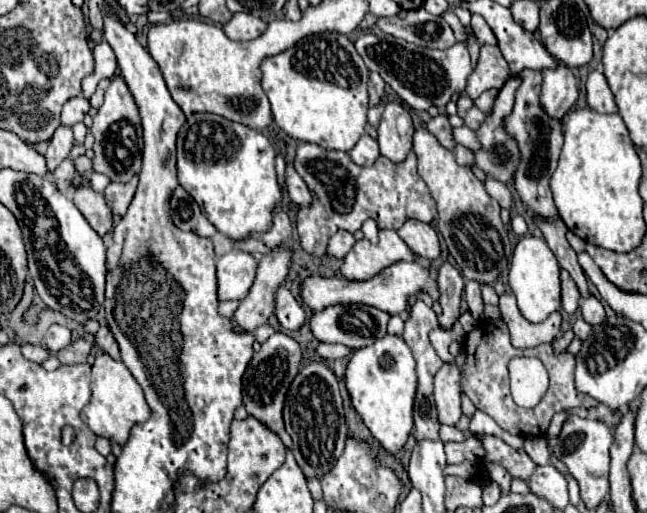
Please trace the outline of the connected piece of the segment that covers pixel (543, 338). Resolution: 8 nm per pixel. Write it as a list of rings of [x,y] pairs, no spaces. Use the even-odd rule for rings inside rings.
[[[502,294],[498,306],[504,322],[510,328],[512,346],[516,348],[534,348],[552,342],[560,334],[560,324],[562,324],[560,312],[552,312],[544,322],[532,324],[520,314],[514,294]]]

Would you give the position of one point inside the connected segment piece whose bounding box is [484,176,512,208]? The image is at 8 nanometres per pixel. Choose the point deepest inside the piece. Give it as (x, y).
(498, 191)

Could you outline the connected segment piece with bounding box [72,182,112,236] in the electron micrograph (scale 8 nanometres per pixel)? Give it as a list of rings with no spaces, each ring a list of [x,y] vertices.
[[[82,182],[74,186],[72,200],[82,212],[82,216],[88,220],[88,224],[100,234],[106,236],[112,230],[112,212],[108,210],[108,204],[104,202],[104,196],[94,192],[88,182]]]

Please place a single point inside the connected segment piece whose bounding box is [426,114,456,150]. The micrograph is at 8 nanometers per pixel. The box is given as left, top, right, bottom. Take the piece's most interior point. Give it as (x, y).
(440, 127)

